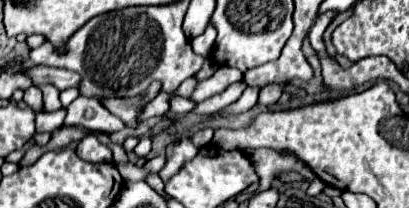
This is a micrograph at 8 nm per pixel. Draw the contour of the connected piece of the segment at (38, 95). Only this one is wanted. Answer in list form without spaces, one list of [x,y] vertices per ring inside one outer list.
[[[30,86],[26,92],[24,92],[24,102],[34,108],[36,112],[44,112],[44,102],[42,102],[42,92],[40,88],[36,86]]]

